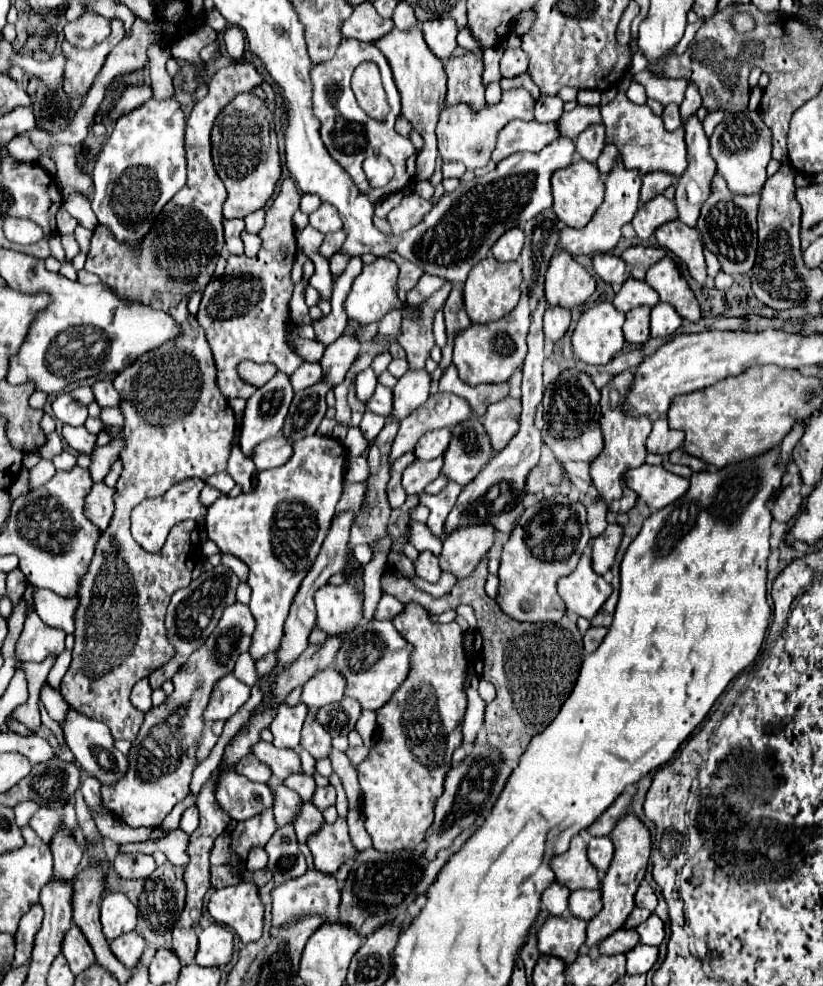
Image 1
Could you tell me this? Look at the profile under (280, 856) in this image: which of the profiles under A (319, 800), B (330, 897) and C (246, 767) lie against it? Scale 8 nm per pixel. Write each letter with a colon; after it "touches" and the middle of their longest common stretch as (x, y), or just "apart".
A: apart
B: touches (291, 878)
C: apart

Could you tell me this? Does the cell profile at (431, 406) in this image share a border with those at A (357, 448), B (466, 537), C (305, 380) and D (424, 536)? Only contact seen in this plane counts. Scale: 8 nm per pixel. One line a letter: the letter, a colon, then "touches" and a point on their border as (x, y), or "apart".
A: apart
B: apart
C: apart
D: apart

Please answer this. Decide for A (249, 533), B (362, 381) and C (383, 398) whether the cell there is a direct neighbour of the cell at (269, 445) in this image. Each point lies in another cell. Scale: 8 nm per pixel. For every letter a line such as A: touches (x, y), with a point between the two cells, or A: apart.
A: touches (282, 464)
B: apart
C: apart

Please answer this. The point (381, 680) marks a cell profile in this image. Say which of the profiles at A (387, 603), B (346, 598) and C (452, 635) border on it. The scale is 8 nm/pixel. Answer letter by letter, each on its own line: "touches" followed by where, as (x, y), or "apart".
A: touches (382, 619)
B: touches (354, 626)
C: touches (410, 662)

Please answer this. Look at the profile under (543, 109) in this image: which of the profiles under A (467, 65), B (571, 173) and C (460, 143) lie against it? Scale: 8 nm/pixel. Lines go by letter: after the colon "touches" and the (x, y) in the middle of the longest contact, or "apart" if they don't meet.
A: apart
B: apart
C: touches (533, 110)

